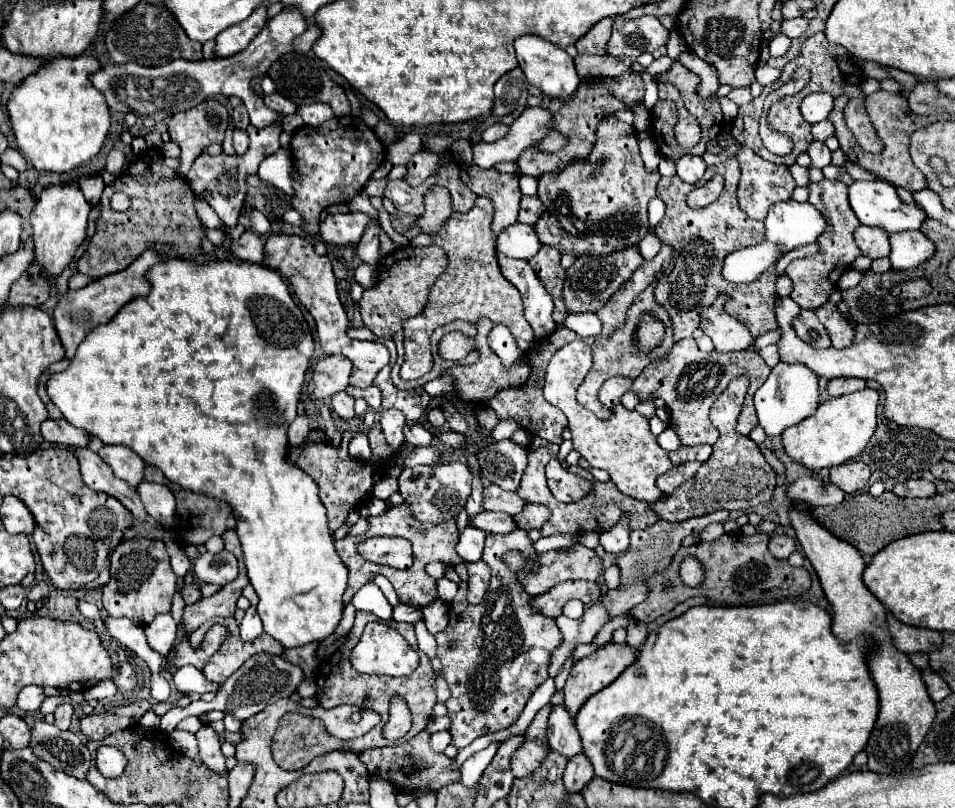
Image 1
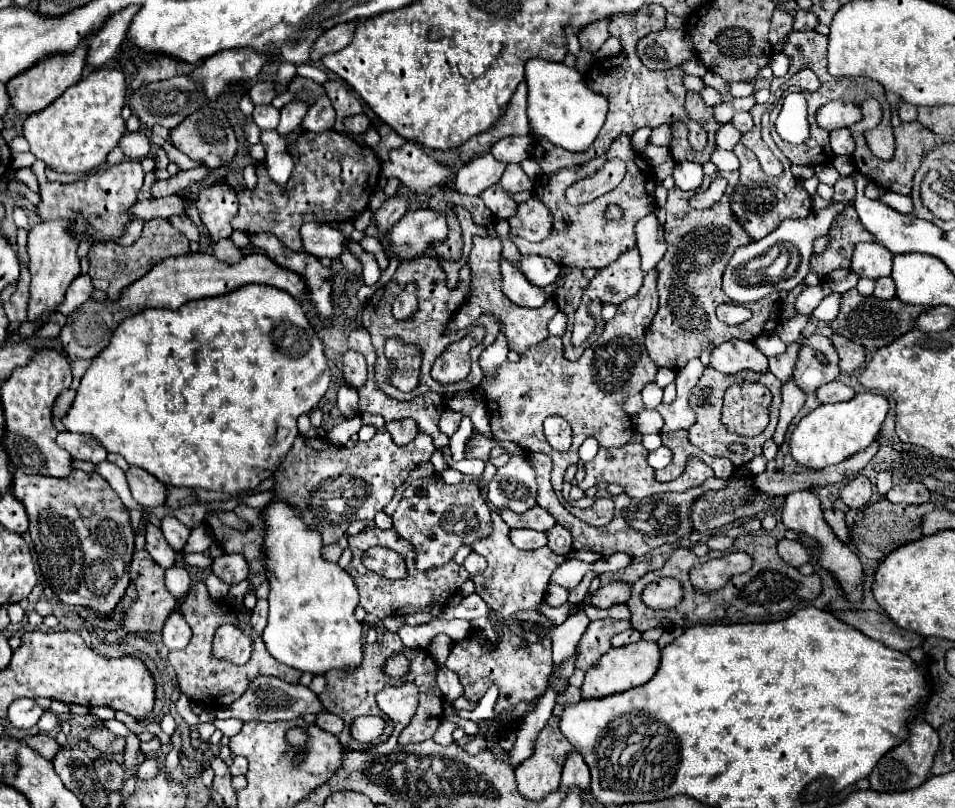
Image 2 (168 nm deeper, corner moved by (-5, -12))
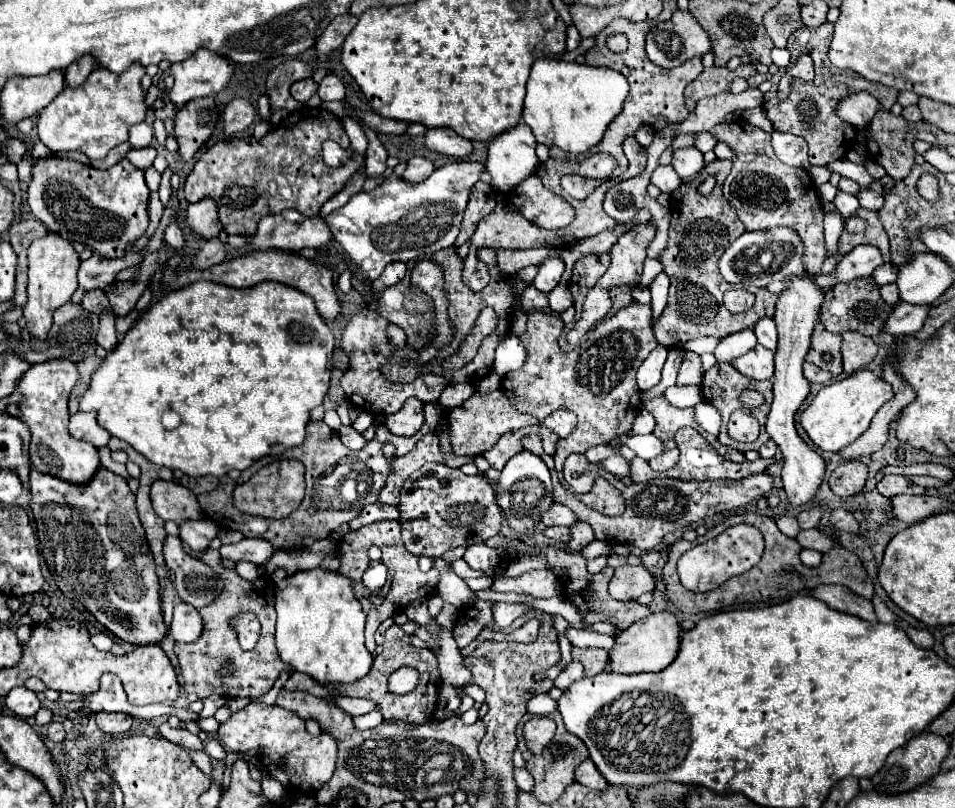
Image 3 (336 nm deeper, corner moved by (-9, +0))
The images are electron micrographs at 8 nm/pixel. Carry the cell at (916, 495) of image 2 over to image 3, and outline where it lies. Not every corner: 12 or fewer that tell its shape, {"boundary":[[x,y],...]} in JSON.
{"boundary":[[886,475],[878,483],[884,497],[924,495],[906,475]]}

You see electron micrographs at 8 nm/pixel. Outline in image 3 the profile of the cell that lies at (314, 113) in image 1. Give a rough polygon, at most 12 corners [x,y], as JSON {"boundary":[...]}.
{"boundary":[[330,73],[320,81],[322,101],[342,101],[344,85]]}

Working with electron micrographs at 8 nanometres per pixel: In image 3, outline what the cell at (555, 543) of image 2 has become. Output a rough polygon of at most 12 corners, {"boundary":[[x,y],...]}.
{"boundary":[[584,521],[570,527],[568,547],[580,551],[594,541],[592,527]]}

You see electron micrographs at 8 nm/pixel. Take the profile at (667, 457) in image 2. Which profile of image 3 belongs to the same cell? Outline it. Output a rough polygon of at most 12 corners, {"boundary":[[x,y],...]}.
{"boundary":[[620,435],[620,441],[646,461],[664,453],[654,435]]}

